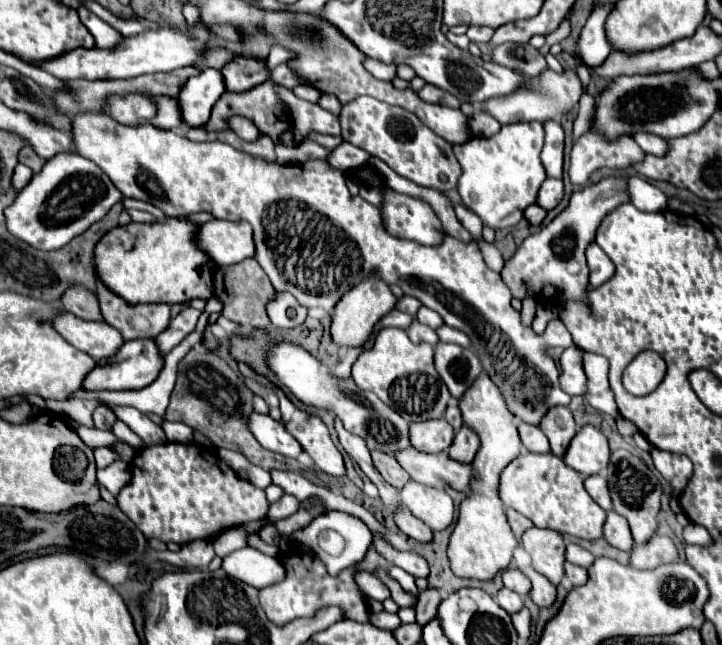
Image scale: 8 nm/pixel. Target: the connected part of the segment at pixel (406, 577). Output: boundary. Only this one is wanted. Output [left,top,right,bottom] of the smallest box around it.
[388,566,418,594]

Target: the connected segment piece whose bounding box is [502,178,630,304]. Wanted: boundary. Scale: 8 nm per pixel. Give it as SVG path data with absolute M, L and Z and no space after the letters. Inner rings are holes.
M602 178L600 182L574 192L570 204L540 232L530 234L506 262L502 278L510 286L512 296L520 300L526 296L538 296L544 284L552 284L558 290L558 300L554 304L562 300L584 300L584 292L588 288L588 264L584 252L588 244L594 242L596 228L604 220L606 212L612 212L624 202L630 202L626 178Z

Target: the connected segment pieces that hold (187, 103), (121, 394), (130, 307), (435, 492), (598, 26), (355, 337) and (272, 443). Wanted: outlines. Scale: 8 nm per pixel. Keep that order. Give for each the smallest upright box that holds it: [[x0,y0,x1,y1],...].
[[178,68,224,128],[70,312,208,418],[96,284,170,341],[400,480,454,532],[576,4,614,68],[332,274,396,348],[250,412,304,458]]

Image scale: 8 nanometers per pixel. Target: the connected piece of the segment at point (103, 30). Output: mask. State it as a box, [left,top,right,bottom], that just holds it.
[80,6,122,48]

